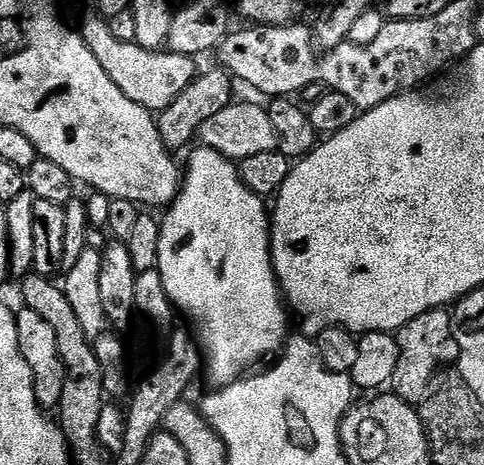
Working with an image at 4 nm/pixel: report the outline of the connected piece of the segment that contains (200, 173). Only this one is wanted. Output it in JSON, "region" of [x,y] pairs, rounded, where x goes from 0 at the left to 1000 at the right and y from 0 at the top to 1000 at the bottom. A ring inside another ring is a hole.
{"region":[[[424,316],[405,318],[395,323],[395,329],[399,327],[397,340],[388,346],[388,363],[384,355],[372,413],[364,417],[362,432],[341,456],[349,458],[335,467],[329,477],[331,512],[326,514],[326,548],[320,576],[329,578],[335,591],[335,617],[343,617],[343,634],[355,647],[357,667],[372,671],[374,665],[397,688],[399,701],[395,699],[395,705],[401,710],[401,723],[417,753],[417,776],[426,787],[426,802],[430,794],[432,815],[440,819],[440,830],[461,832],[481,828],[486,819],[496,817],[514,798],[527,796],[535,787],[529,785],[535,776],[545,776],[552,768],[562,766],[562,770],[568,770],[589,748],[591,727],[597,723],[595,682],[599,684],[599,673],[591,662],[591,649],[581,632],[579,611],[562,572],[562,497],[556,452],[552,447],[545,452],[545,441],[550,441],[548,426],[535,424],[525,411],[517,411],[517,402],[504,398],[502,385],[496,383],[496,366],[479,346],[452,331],[446,323]]]}

